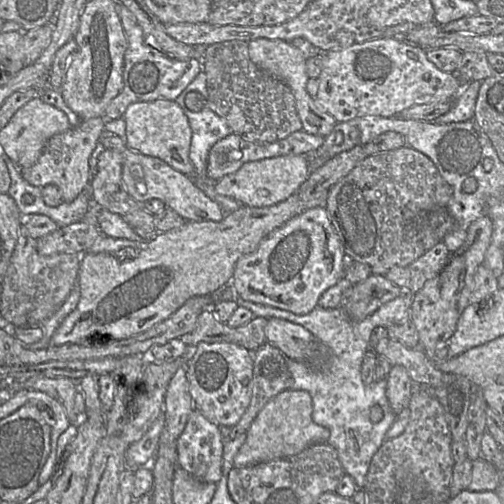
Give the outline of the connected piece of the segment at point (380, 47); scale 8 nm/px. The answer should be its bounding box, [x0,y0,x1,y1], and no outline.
[317,37,465,122]

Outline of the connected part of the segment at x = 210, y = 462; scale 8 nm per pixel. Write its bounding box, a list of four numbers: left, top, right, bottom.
[177,408,223,484]

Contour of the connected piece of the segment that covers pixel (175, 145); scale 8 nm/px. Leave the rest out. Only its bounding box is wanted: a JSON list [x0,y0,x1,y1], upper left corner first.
[123,99,241,214]

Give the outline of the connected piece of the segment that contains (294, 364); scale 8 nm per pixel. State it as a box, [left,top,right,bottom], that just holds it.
[237,292,412,489]

